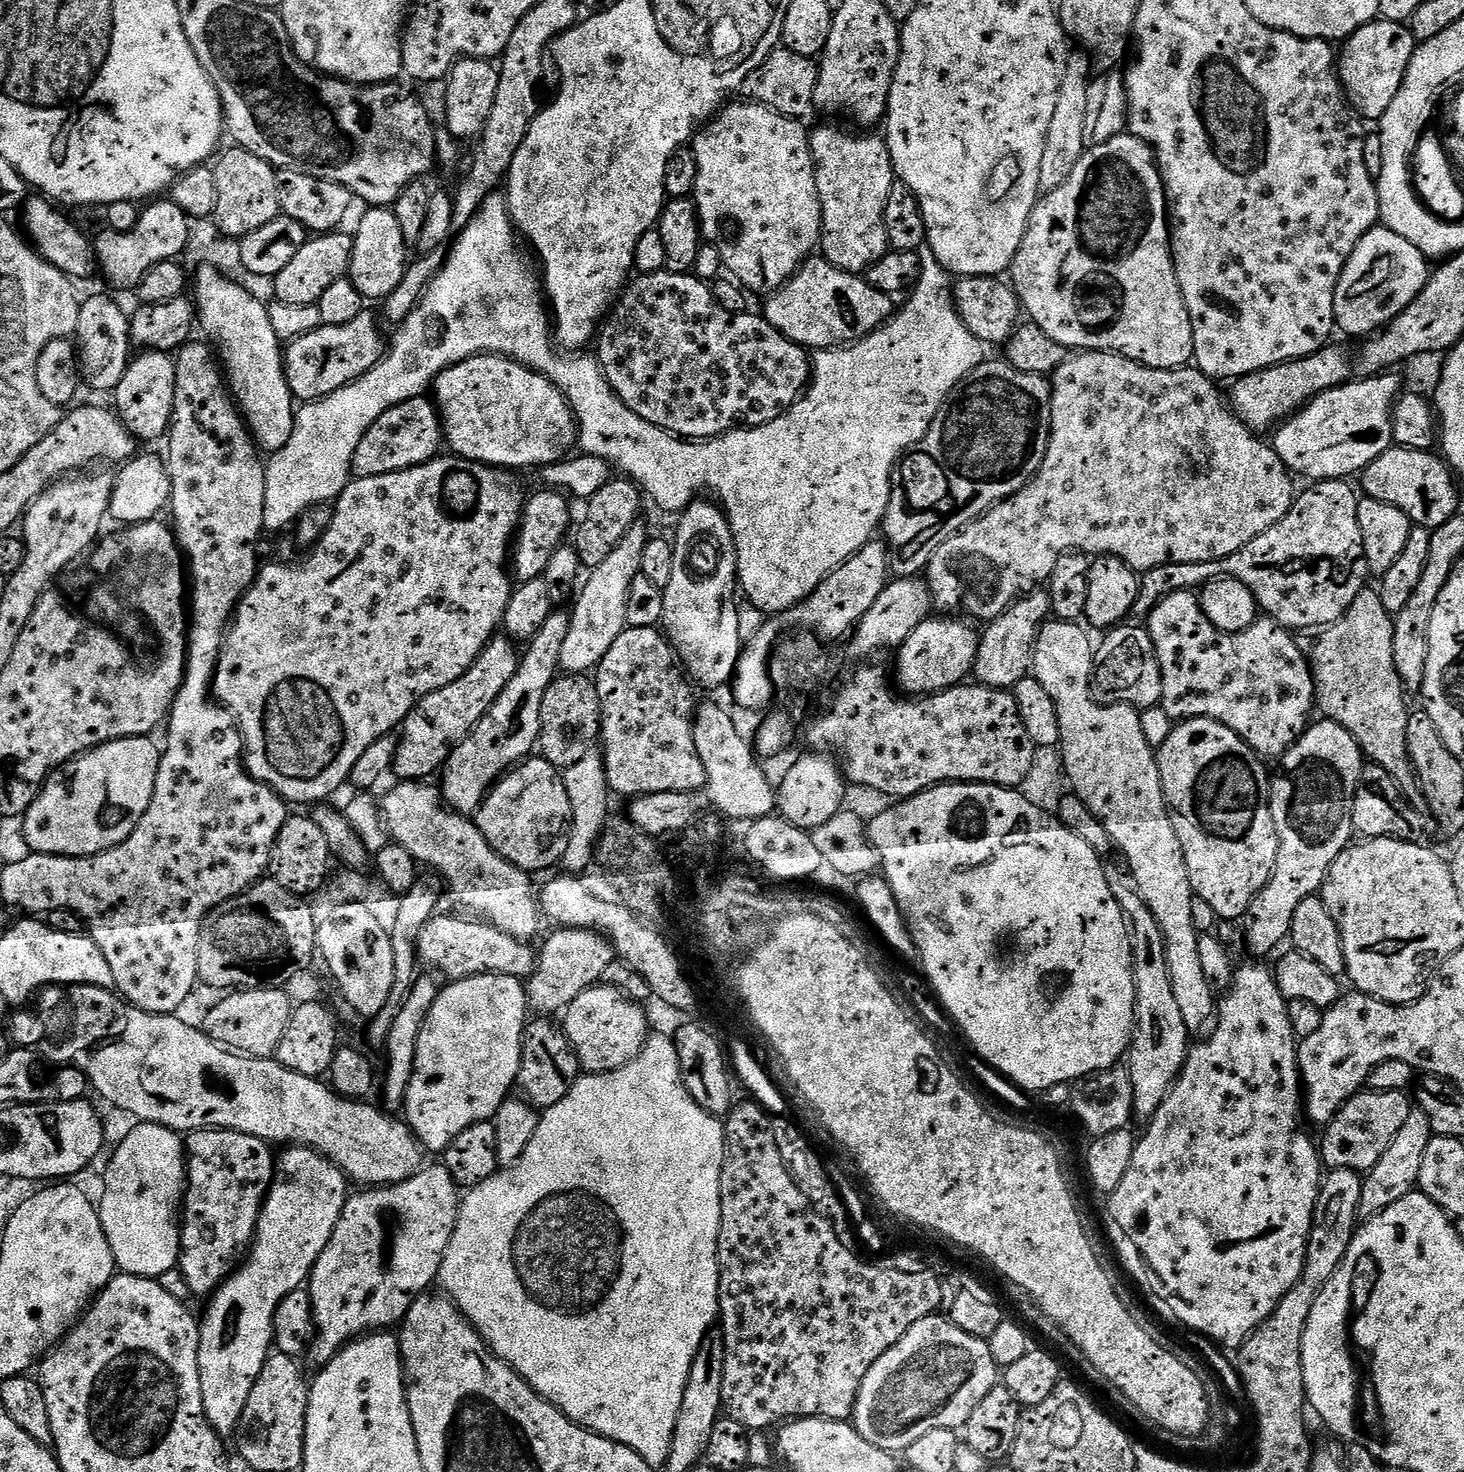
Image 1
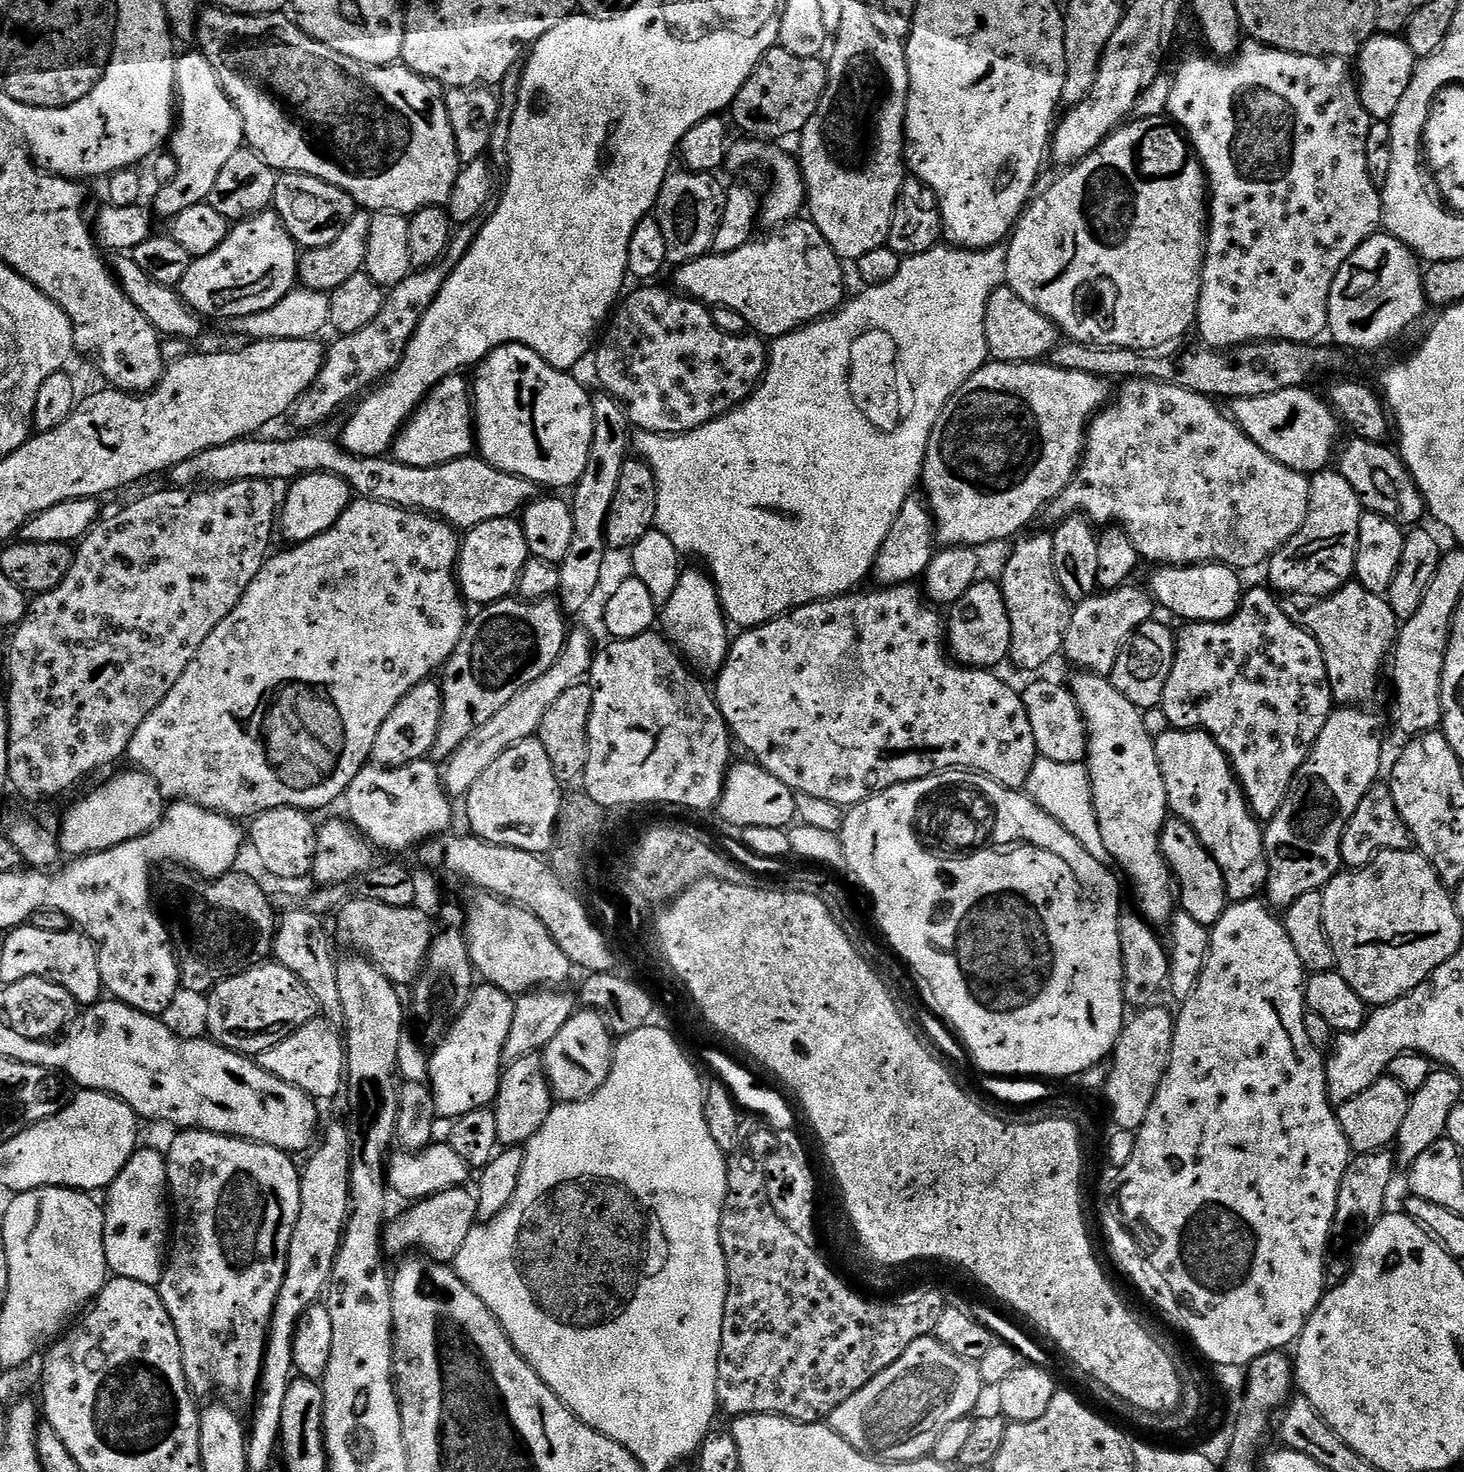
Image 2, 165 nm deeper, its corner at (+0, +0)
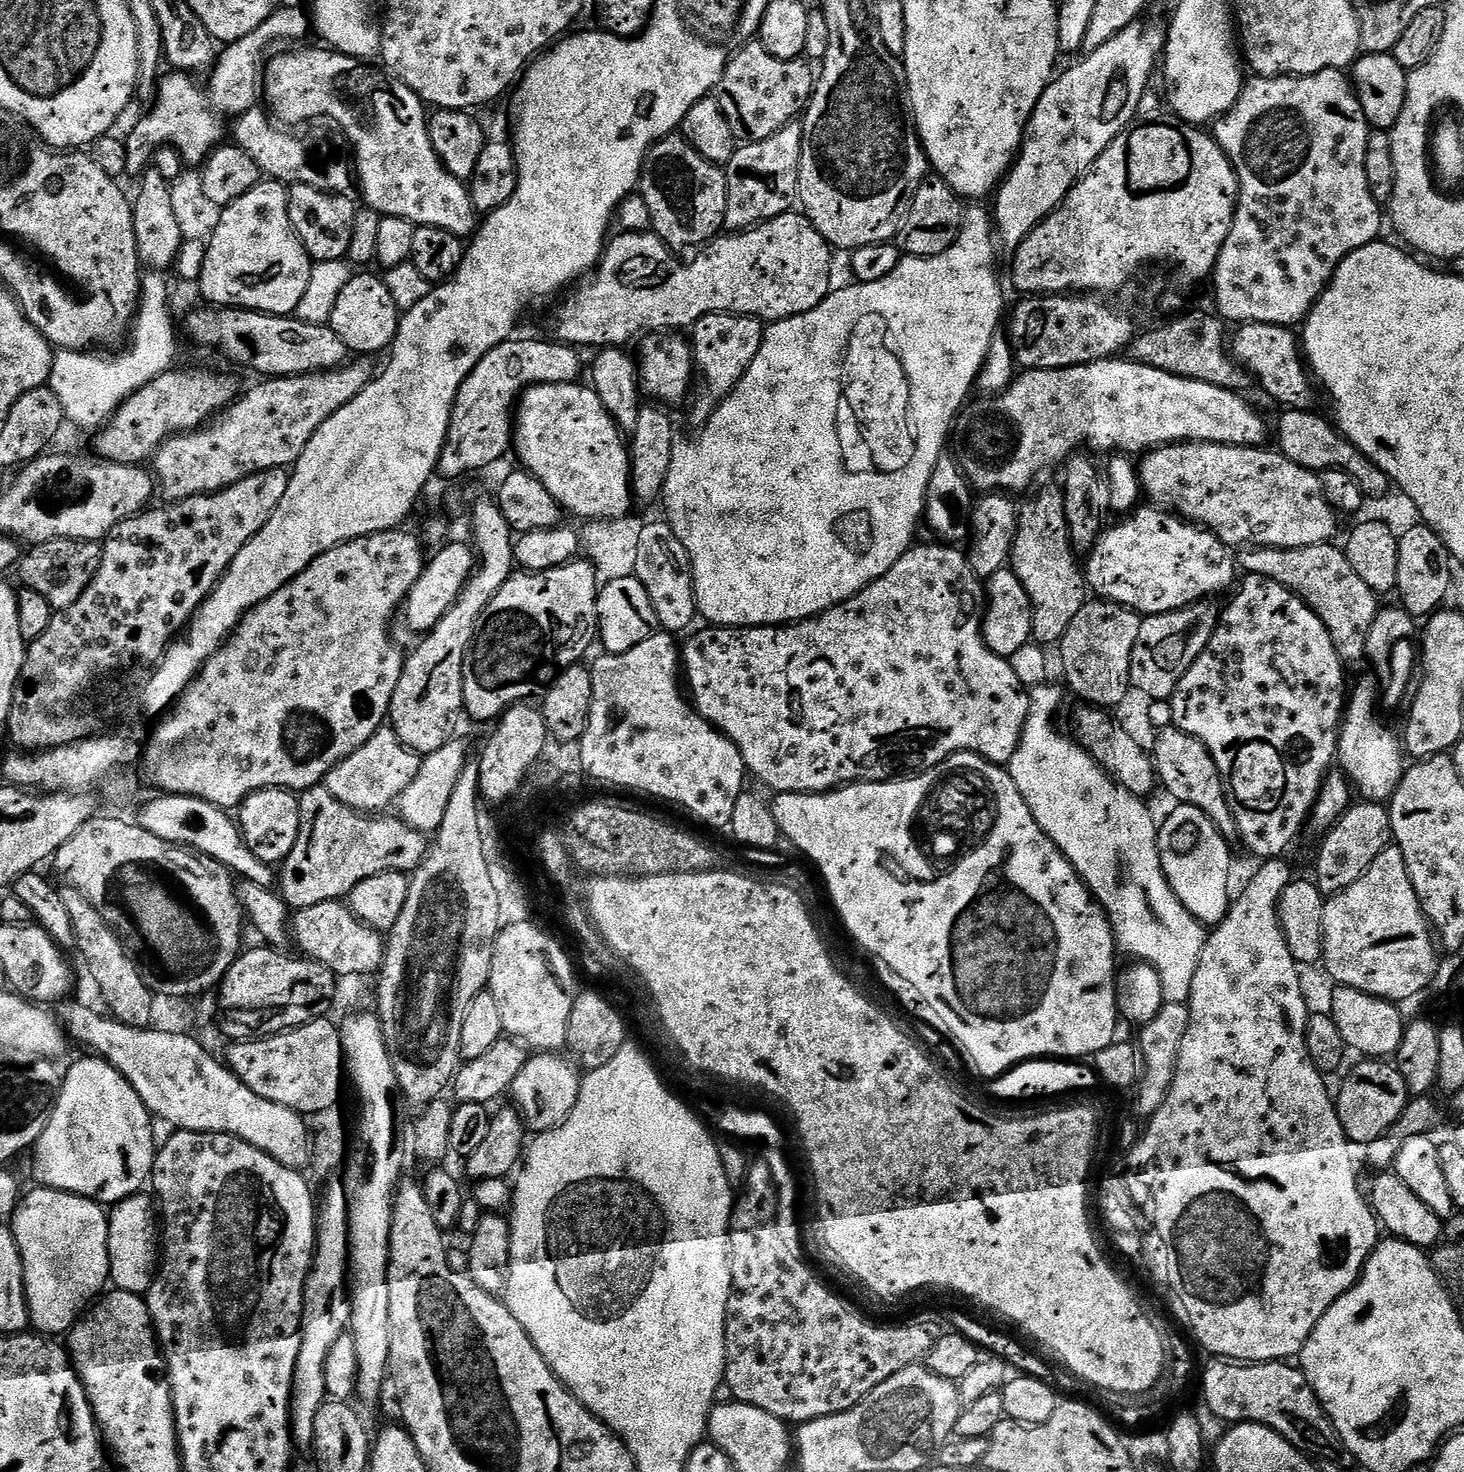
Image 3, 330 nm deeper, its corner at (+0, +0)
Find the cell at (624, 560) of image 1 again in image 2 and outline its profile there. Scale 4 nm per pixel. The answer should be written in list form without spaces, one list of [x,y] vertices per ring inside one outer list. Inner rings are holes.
[[[583,630],[569,631],[562,654],[558,654],[558,662],[554,662],[554,666],[550,666],[550,670],[546,670],[542,678],[537,678],[535,682],[530,682],[530,686],[518,690],[518,694],[514,694],[514,698],[510,698],[510,702],[506,702],[506,706],[502,706],[502,710],[498,710],[498,714],[490,718],[490,722],[476,728],[474,734],[470,734],[470,738],[466,738],[466,742],[462,742],[458,750],[454,750],[454,754],[442,768],[444,788],[449,796],[467,797],[474,782],[478,782],[478,778],[482,778],[482,774],[486,774],[489,766],[498,758],[502,758],[506,750],[510,750],[518,742],[533,739],[539,733],[542,718],[546,718],[546,710],[550,710],[550,706],[554,706],[554,701],[561,694],[566,694],[570,686],[581,683],[591,673],[594,655],[592,646],[594,639],[590,633]]]

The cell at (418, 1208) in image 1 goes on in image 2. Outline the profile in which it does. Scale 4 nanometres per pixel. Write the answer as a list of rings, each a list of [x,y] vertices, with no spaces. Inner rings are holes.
[[[467,1187],[446,1190],[442,1194],[434,1194],[425,1200],[417,1200],[411,1206],[405,1208],[408,1209],[401,1216],[396,1216],[393,1220],[391,1217],[387,1221],[382,1237],[385,1253],[408,1252],[404,1254],[412,1254],[417,1252],[423,1254],[427,1259],[436,1260],[439,1264],[448,1264],[459,1257],[462,1242],[466,1242],[470,1230],[476,1227],[478,1223],[476,1219],[476,1197]]]

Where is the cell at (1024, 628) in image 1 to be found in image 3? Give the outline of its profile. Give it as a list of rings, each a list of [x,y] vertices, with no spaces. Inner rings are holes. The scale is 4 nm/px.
[[[1059,487],[1044,488],[1028,505],[1021,507],[1016,522],[1016,541],[1012,547],[1010,567],[1014,574],[1018,574],[1018,582],[1026,586],[1026,594],[1030,594],[1032,603],[1032,640],[1040,646],[1059,645],[1063,636],[1074,622],[1078,610],[1086,603],[1086,576],[1076,565],[1077,553],[1072,550],[1072,539],[1066,522],[1064,509],[1064,493]]]

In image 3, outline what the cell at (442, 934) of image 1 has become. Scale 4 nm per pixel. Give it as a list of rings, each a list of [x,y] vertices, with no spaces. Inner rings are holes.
[[[337,900],[297,909],[292,918],[292,936],[303,955],[324,964],[337,977],[348,974],[375,975],[386,957],[385,937],[368,924],[361,923],[347,905]]]

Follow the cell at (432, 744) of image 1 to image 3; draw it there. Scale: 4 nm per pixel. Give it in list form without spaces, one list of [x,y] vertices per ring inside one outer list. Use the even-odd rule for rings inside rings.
[[[577,558],[571,560],[566,566],[555,568],[549,572],[526,572],[523,570],[513,571],[508,577],[507,582],[494,594],[494,598],[486,606],[484,615],[476,629],[476,638],[474,647],[470,652],[471,662],[465,663],[464,666],[464,711],[470,717],[476,720],[495,721],[504,715],[514,704],[531,701],[531,696],[539,697],[547,692],[555,680],[560,676],[563,669],[569,668],[571,664],[579,664],[586,652],[586,648],[597,639],[598,636],[598,597],[600,596],[601,587],[596,584],[595,580],[596,566],[588,558]]]

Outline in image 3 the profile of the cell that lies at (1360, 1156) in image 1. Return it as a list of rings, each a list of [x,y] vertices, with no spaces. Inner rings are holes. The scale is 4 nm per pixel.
[[[1368,1058],[1360,1064],[1344,1080],[1340,1093],[1335,1093],[1338,1118],[1342,1122],[1342,1130],[1348,1135],[1353,1145],[1366,1146],[1374,1142],[1374,1138],[1382,1138],[1398,1118],[1402,1118],[1402,1110],[1406,1110],[1409,1102],[1406,1078],[1402,1078],[1395,1063],[1385,1062],[1380,1058]]]

